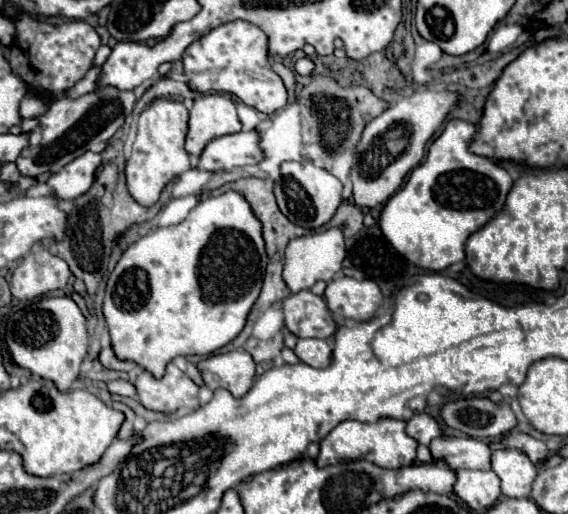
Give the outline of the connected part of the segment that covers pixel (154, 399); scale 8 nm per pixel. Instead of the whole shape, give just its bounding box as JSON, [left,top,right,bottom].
[136,364,198,414]

